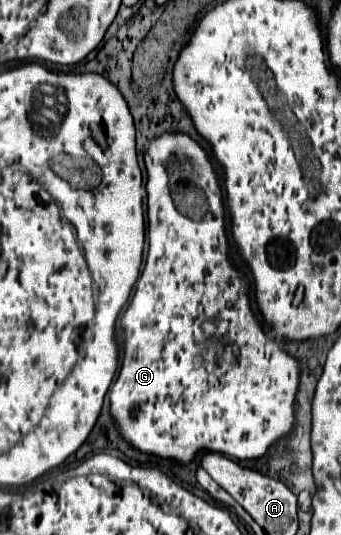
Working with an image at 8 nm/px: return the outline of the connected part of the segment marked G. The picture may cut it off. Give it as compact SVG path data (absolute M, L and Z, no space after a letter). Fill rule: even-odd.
M163 133L147 145L145 167L149 169L149 255L135 295L121 317L125 343L121 367L109 393L111 415L121 435L143 453L179 463L193 461L199 451L257 459L293 431L299 363L267 337L251 313L251 282L242 269L231 265L227 255L232 248L225 235L224 192L209 153L185 133ZM155 253L171 255L161 273L155 273Z

